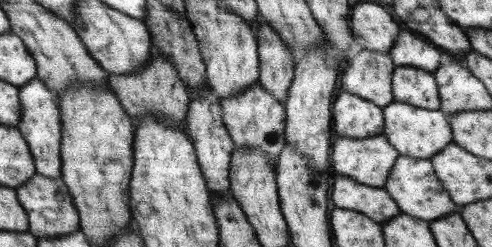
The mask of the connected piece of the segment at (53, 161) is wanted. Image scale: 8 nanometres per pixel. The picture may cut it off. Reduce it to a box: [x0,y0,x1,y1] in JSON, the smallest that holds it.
[17,77,61,178]

